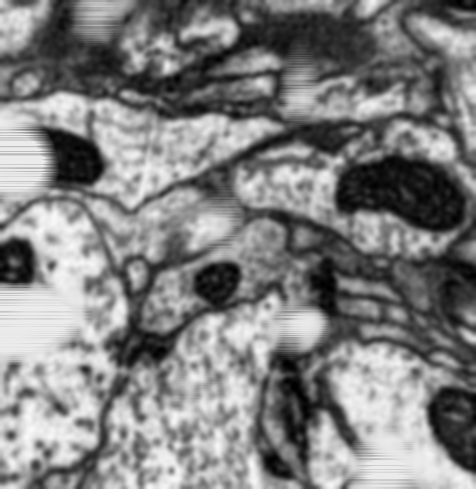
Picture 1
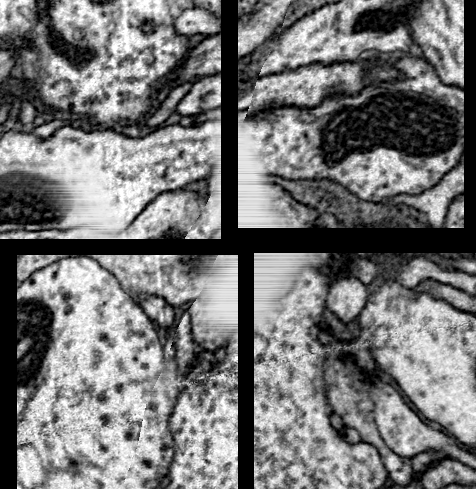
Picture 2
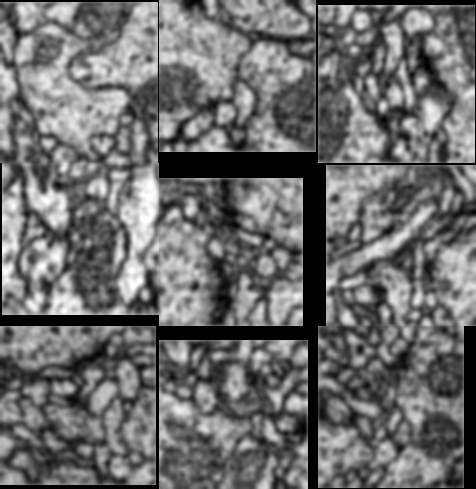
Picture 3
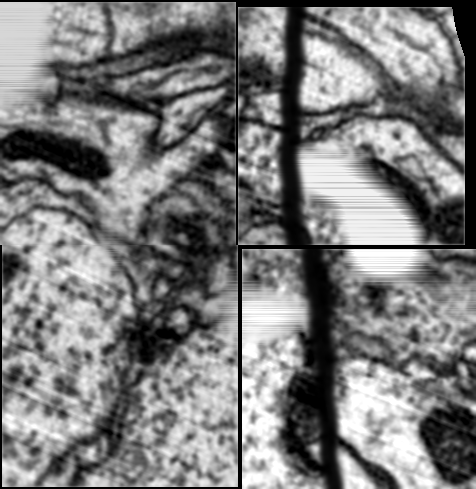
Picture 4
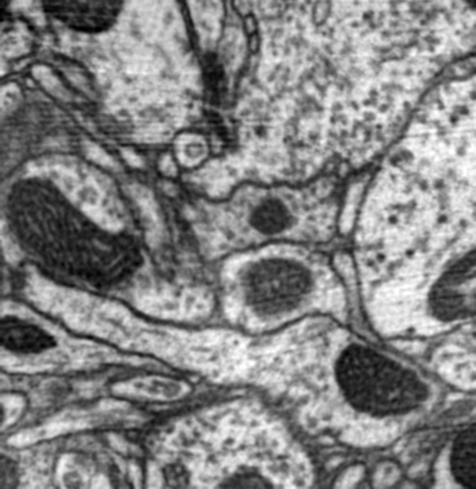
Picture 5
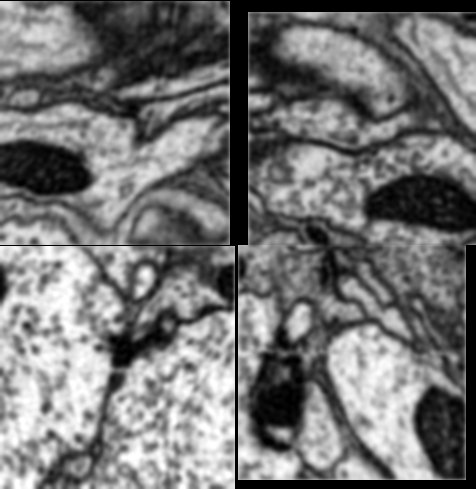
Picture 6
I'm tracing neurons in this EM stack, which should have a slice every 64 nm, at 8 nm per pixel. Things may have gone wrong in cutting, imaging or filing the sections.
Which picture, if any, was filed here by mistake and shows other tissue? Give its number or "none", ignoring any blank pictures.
3

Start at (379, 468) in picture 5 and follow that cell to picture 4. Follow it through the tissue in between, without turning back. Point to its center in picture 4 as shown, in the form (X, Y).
(49, 87)

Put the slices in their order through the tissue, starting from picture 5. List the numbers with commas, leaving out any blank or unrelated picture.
5, 2, 1, 6, 4

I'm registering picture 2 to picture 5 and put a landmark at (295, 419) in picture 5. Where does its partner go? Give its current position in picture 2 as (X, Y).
(80, 135)

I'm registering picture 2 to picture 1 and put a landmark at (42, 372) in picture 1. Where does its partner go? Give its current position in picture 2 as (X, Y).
(83, 427)

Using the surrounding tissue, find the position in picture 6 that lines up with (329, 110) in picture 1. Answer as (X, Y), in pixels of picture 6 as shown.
(346, 127)

